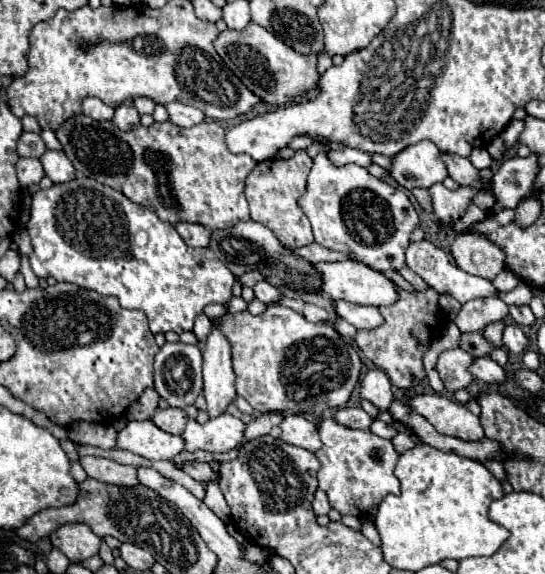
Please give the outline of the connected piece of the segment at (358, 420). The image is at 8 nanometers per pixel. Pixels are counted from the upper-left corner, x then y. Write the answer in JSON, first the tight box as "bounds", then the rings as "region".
{"bounds":[332,408,372,430],"region":[[[340,408],[332,412],[332,420],[346,428],[362,428],[368,430],[372,424],[372,418],[362,408]]]}

